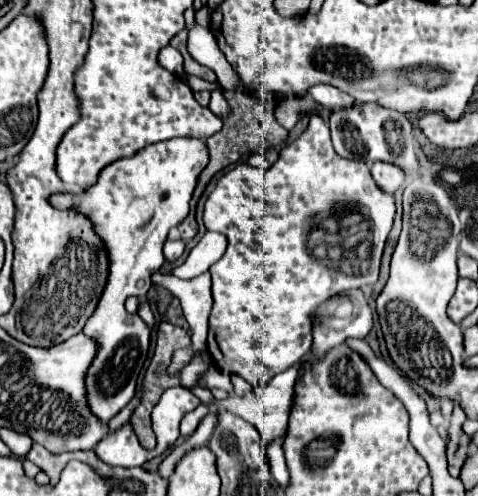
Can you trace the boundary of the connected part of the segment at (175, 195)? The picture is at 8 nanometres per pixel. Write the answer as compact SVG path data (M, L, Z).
M171 138L165 142L157 142L151 146L141 148L135 156L119 158L103 168L99 172L99 178L95 184L85 188L83 192L57 192L49 198L51 206L61 210L73 210L83 214L91 224L95 234L103 240L103 246L107 250L109 258L109 278L105 284L105 290L99 298L99 304L91 318L87 320L83 334L89 336L97 344L95 358L85 374L85 398L91 414L101 422L107 424L115 414L119 414L129 400L135 396L137 388L137 376L143 370L143 362L149 352L149 326L139 318L139 314L129 314L125 310L125 300L129 296L143 296L151 288L151 272L161 268L165 262L163 256L163 242L167 238L167 232L183 222L183 218L189 212L191 194L197 184L199 172L207 166L209 152L203 140L199 138Z

